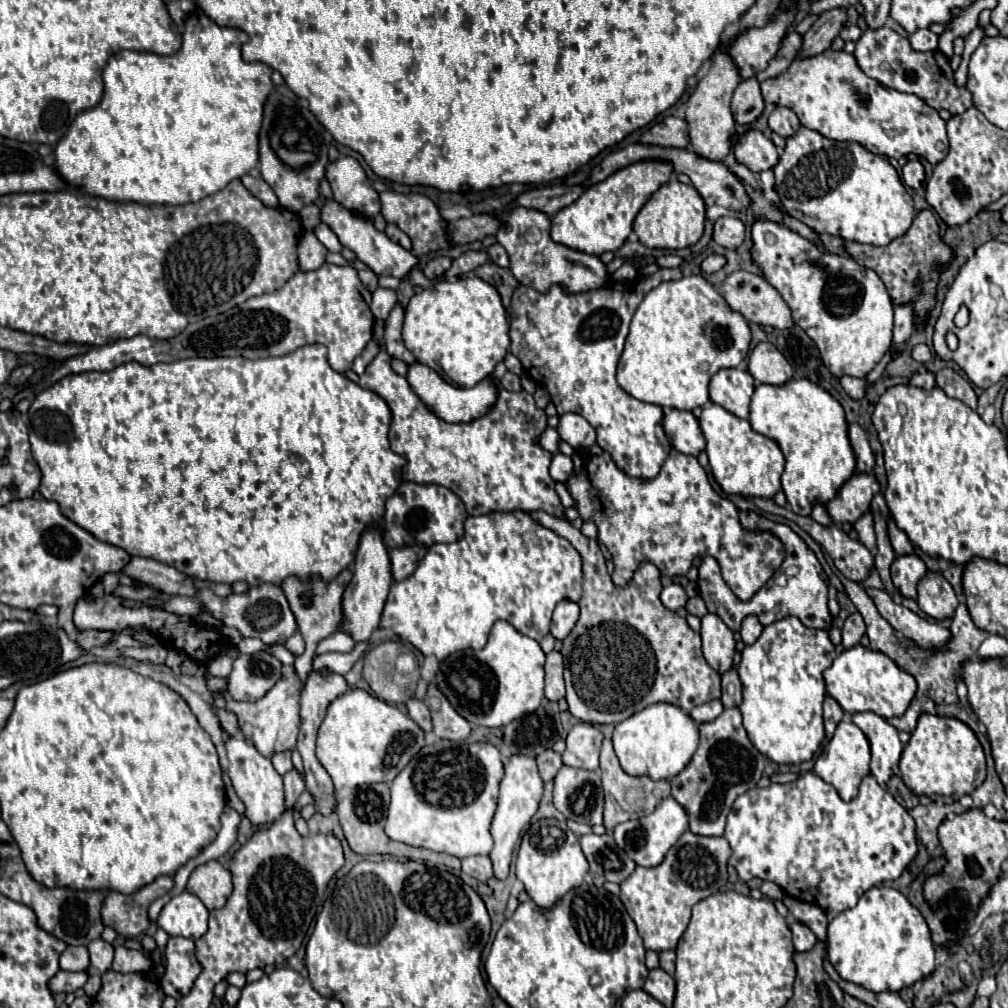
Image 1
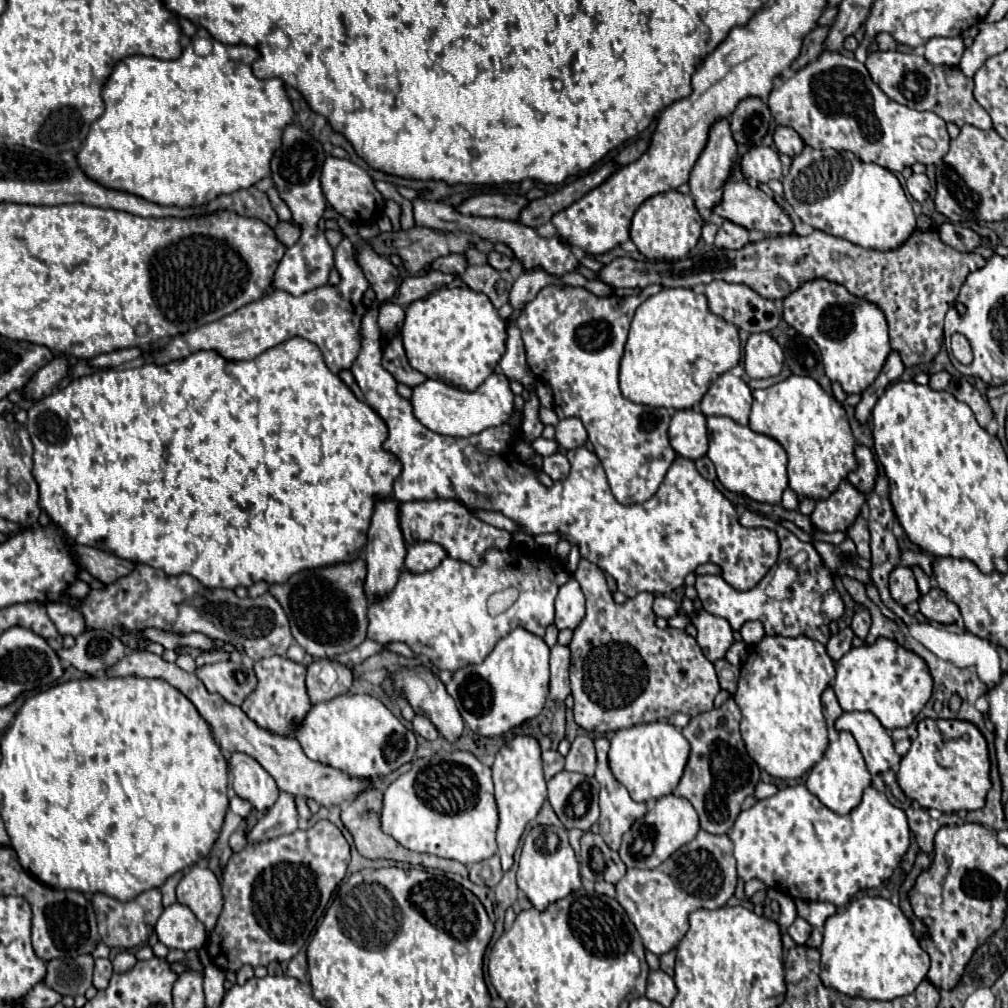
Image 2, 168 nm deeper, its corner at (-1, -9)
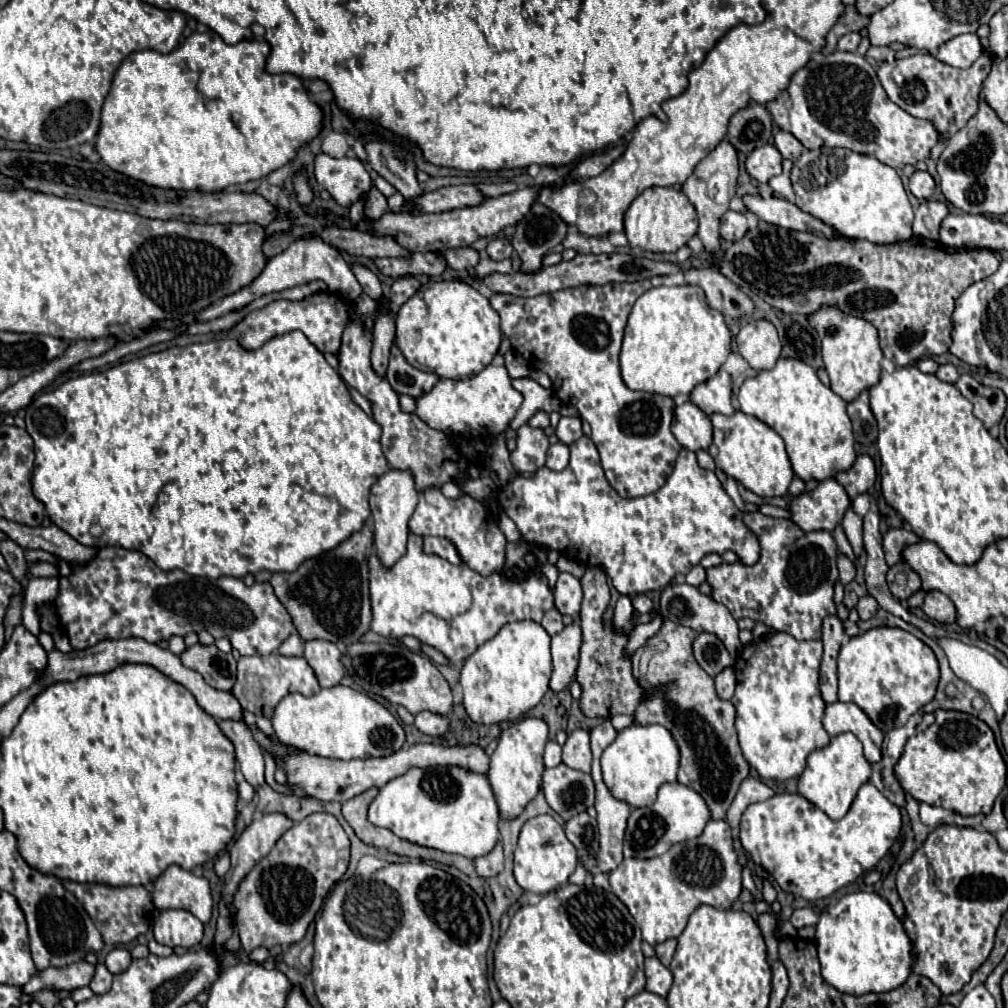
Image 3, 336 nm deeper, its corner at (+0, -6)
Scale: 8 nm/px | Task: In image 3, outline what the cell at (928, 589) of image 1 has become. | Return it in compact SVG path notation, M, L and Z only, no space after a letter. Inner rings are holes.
M933 590L933 592L927 592L925 596L925 602L923 602L923 612L935 620L935 622L941 622L941 624L951 624L955 622L957 618L957 612L955 612L955 604L941 592Z

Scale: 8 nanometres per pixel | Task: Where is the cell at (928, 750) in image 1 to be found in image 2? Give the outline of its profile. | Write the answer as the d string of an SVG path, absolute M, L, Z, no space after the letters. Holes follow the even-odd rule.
M922 719L918 723L918 737L912 741L912 747L900 761L898 769L898 783L906 797L918 801L924 809L938 809L942 813L956 813L956 811L976 811L982 809L986 803L986 793L992 787L990 781L990 755L988 743L978 727L970 721L960 719Z

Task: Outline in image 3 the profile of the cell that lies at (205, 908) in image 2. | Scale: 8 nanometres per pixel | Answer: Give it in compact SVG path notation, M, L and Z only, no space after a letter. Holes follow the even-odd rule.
M169 866L153 886L153 902L157 908L183 908L203 924L211 920L213 898L209 880L181 866Z

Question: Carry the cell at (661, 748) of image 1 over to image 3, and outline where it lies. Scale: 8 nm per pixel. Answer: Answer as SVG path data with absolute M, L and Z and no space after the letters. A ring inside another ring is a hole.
M661 724L629 726L623 728L617 734L617 738L605 748L601 756L601 768L603 768L603 780L607 788L613 792L613 796L625 800L635 808L649 806L657 798L659 786L677 780L679 746L673 734Z

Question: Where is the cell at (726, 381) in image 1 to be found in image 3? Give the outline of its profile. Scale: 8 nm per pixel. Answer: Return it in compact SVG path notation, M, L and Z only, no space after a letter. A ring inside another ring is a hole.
M719 370L713 378L699 384L691 392L691 402L695 402L705 414L725 414L735 412L733 406L733 382L725 370Z

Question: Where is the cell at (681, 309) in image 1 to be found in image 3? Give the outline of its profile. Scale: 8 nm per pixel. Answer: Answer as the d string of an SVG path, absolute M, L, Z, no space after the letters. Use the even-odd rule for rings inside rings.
M659 286L639 296L629 314L623 348L619 356L620 371L623 382L631 390L675 398L679 394L691 394L697 384L703 384L709 378L713 378L729 354L731 354L731 330L725 324L723 314L709 308L705 292L701 292L701 288Z

